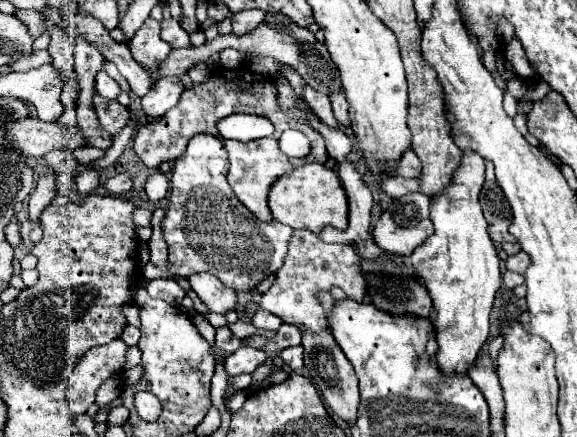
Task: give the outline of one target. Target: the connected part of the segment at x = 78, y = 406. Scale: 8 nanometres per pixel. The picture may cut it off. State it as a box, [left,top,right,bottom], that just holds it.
[66,338,126,416]

